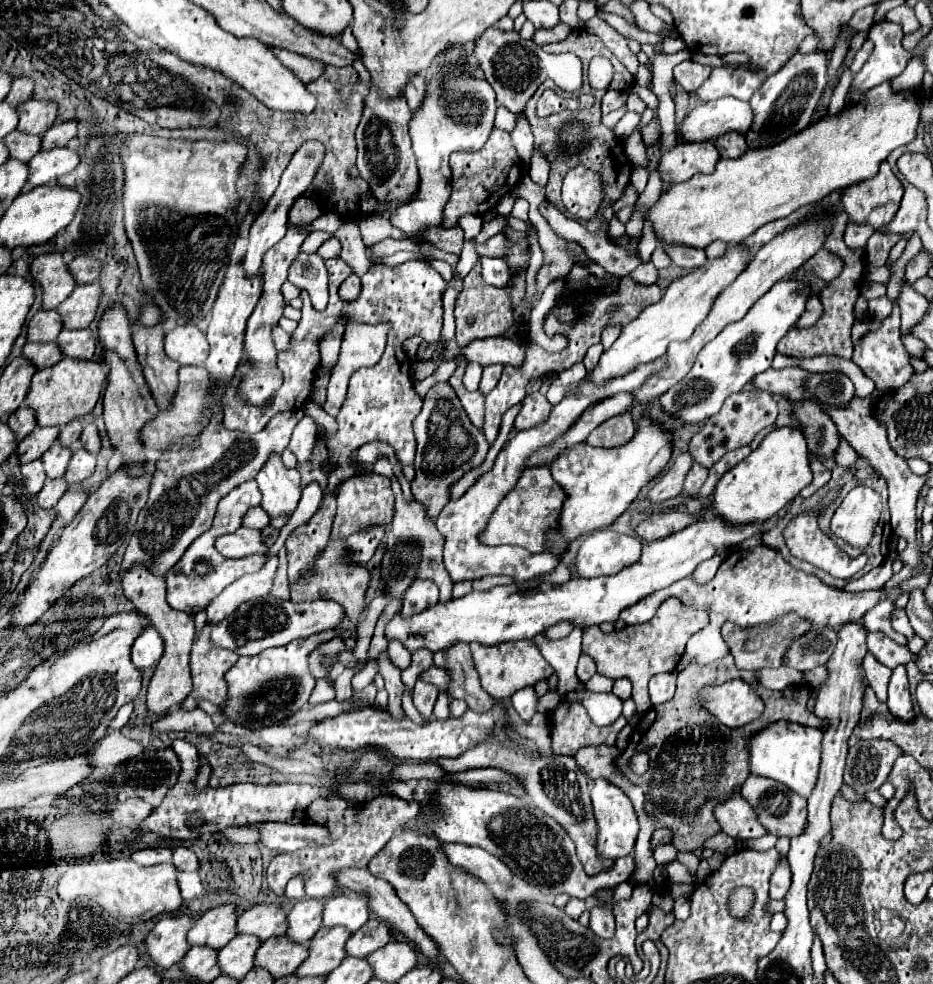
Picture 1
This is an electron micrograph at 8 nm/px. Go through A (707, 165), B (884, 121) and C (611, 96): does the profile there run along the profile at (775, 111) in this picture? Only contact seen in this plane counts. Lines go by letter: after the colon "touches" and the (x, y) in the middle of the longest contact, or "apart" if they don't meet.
A: apart
B: touches (783, 140)
C: apart

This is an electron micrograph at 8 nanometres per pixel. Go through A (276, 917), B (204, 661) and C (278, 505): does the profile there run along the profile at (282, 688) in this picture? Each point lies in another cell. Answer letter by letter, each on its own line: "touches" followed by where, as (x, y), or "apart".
A: apart
B: touches (224, 680)
C: apart

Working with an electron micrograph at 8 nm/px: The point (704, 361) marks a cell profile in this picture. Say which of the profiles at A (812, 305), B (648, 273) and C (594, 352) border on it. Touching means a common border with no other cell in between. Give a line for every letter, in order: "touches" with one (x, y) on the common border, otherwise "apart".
A: touches (803, 310)
B: apart
C: apart

